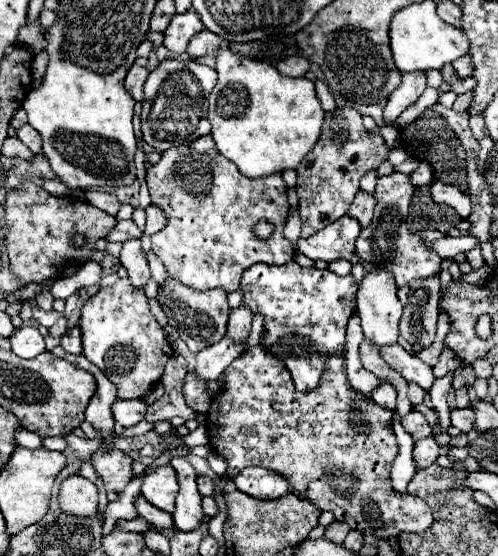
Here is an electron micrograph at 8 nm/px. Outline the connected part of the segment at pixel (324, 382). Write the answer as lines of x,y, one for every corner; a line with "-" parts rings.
251,346
243,356
233,360
223,372
223,390
213,396
213,406
207,412
205,426
211,436
211,446
229,464
227,474
237,476
247,466
263,466
287,478
289,490
327,510
339,522
347,522
361,534
377,538
395,538
403,532
421,534
433,522
432,512
424,500
415,496
397,496
391,486
391,466
399,454
399,444
393,434
393,410
381,408
361,392
351,388
341,356
329,356
319,386
311,392
297,392
291,384
291,374
285,364
267,352
267,348

